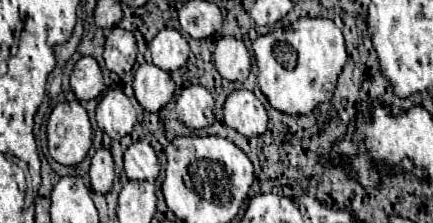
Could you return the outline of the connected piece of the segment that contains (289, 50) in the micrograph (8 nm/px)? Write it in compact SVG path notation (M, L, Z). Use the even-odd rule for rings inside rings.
M298 18L286 30L274 30L264 36L258 36L254 40L252 48L254 48L254 56L256 56L256 64L258 64L260 90L268 98L268 102L284 114L308 114L320 102L330 100L334 86L336 86L336 78L342 72L342 66L346 64L346 58L348 58L342 32L328 18Z

